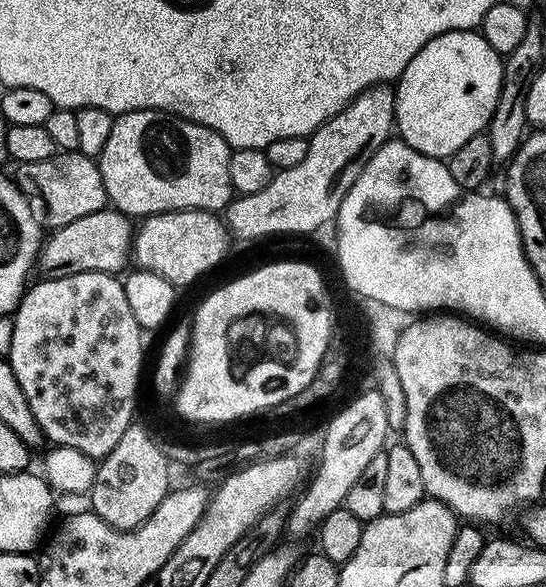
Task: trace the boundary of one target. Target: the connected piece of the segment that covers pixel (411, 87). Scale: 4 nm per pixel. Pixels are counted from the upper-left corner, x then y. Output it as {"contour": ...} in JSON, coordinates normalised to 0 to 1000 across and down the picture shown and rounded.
{"contour":[[[848,49],[788,66],[722,145],[731,239],[782,267],[828,267],[846,244],[892,221],[921,145],[923,104],[881,55]]]}

